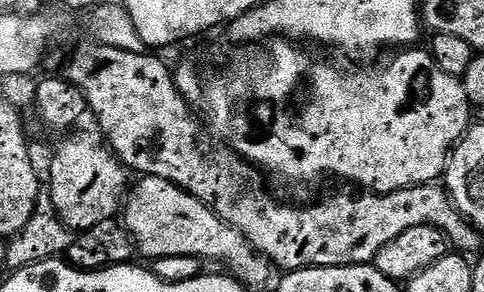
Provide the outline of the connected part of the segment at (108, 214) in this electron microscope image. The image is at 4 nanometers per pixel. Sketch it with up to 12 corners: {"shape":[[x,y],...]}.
{"shape":[[101,134],[62,144],[48,194],[81,233],[115,218],[127,168]]}

